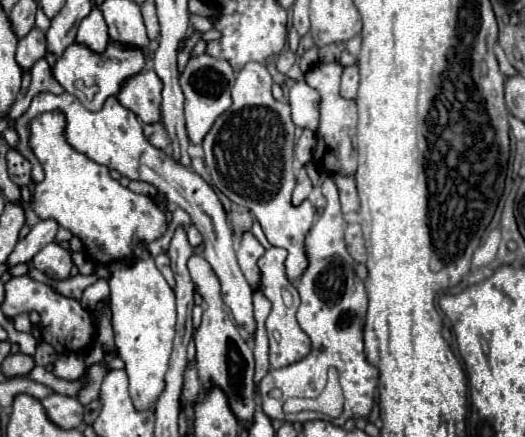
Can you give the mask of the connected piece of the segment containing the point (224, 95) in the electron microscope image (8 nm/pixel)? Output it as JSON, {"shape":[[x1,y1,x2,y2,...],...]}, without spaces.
{"shape":[[203,53,203,55,195,55,189,59,179,81,181,81,183,93,185,93,187,133,189,133,191,143,199,145,203,141,203,137,207,135,207,131,211,129,211,125,215,123,215,119,231,107,231,87,235,83,235,71,227,60]]}

